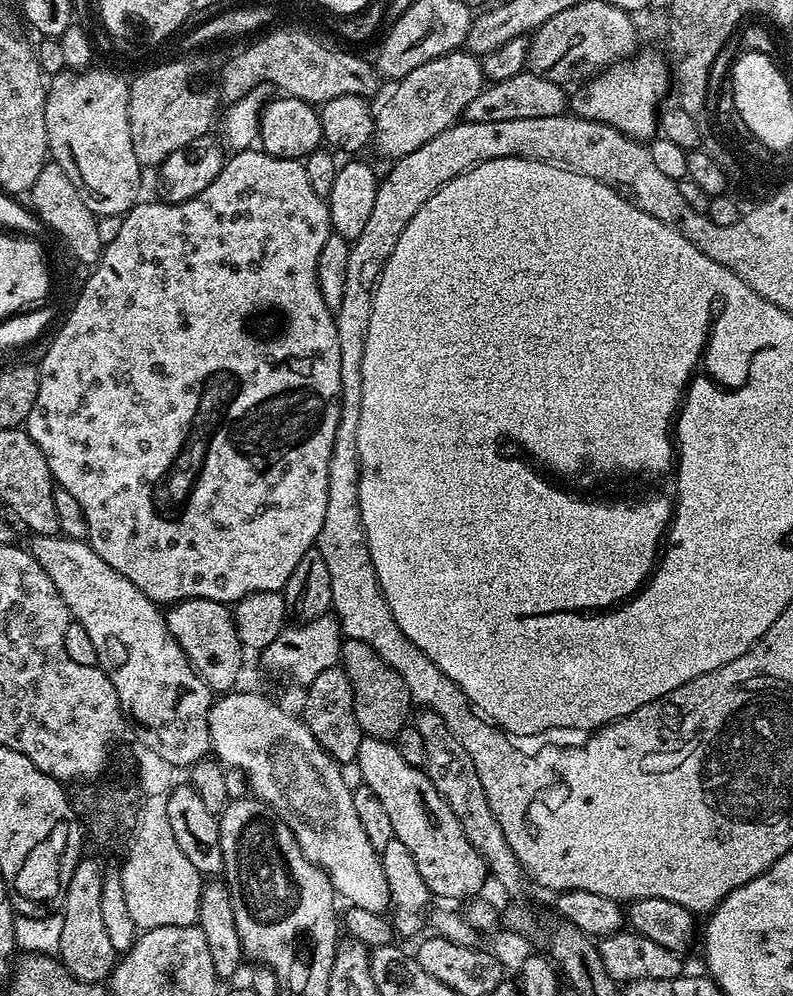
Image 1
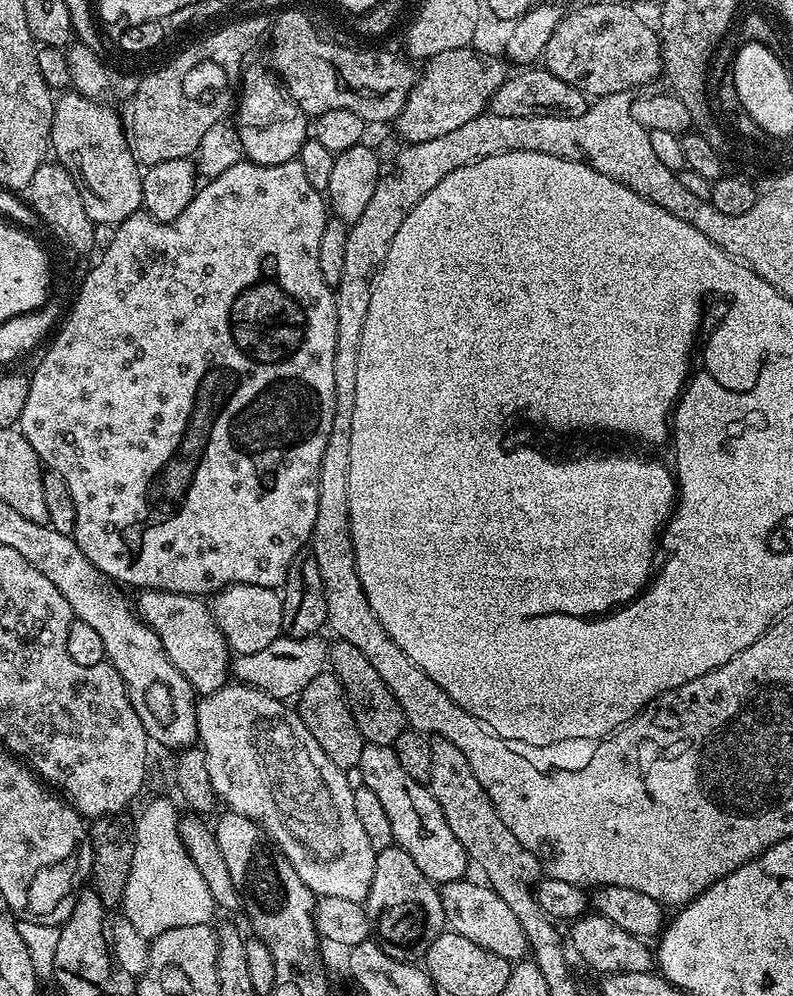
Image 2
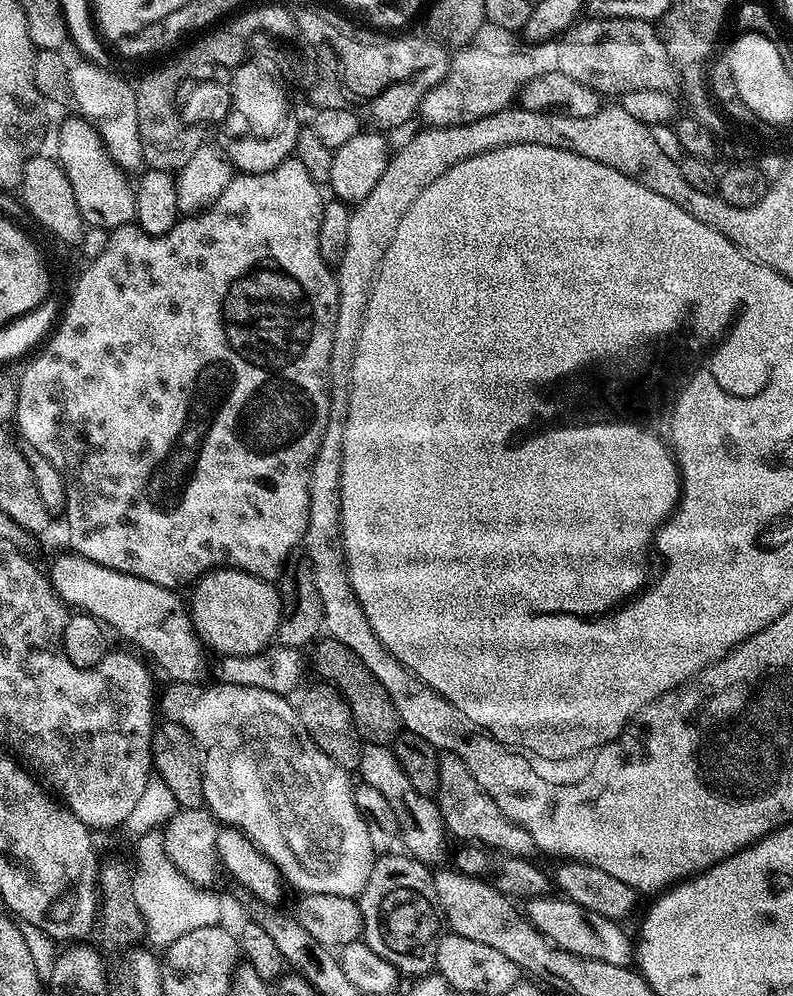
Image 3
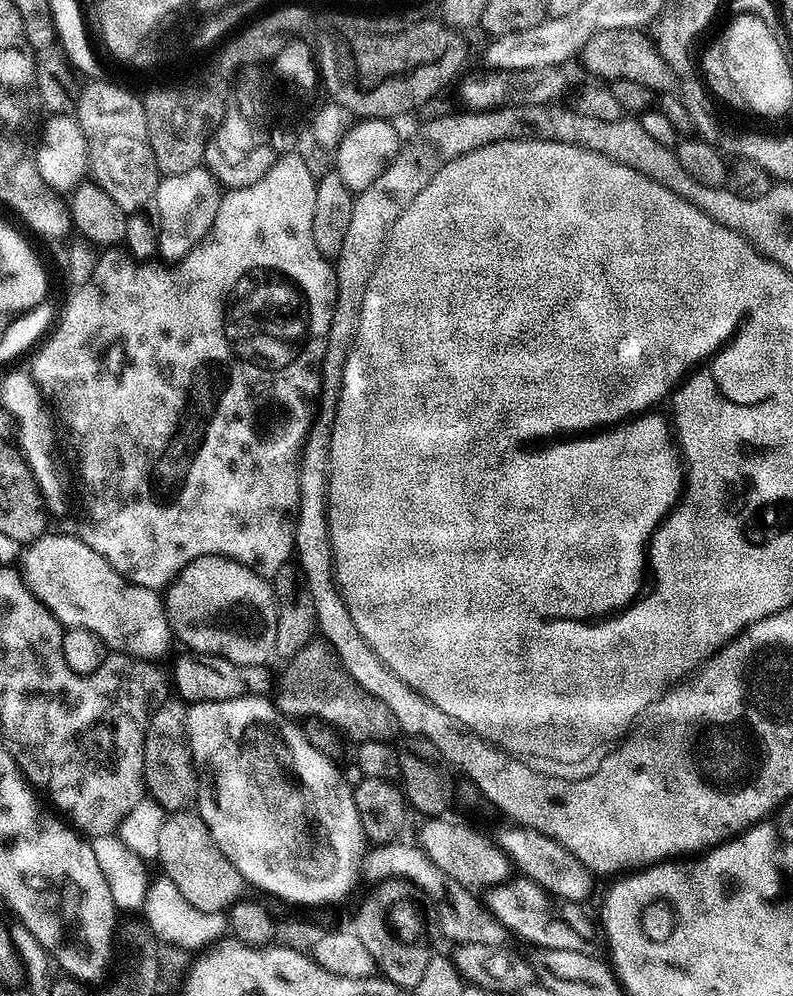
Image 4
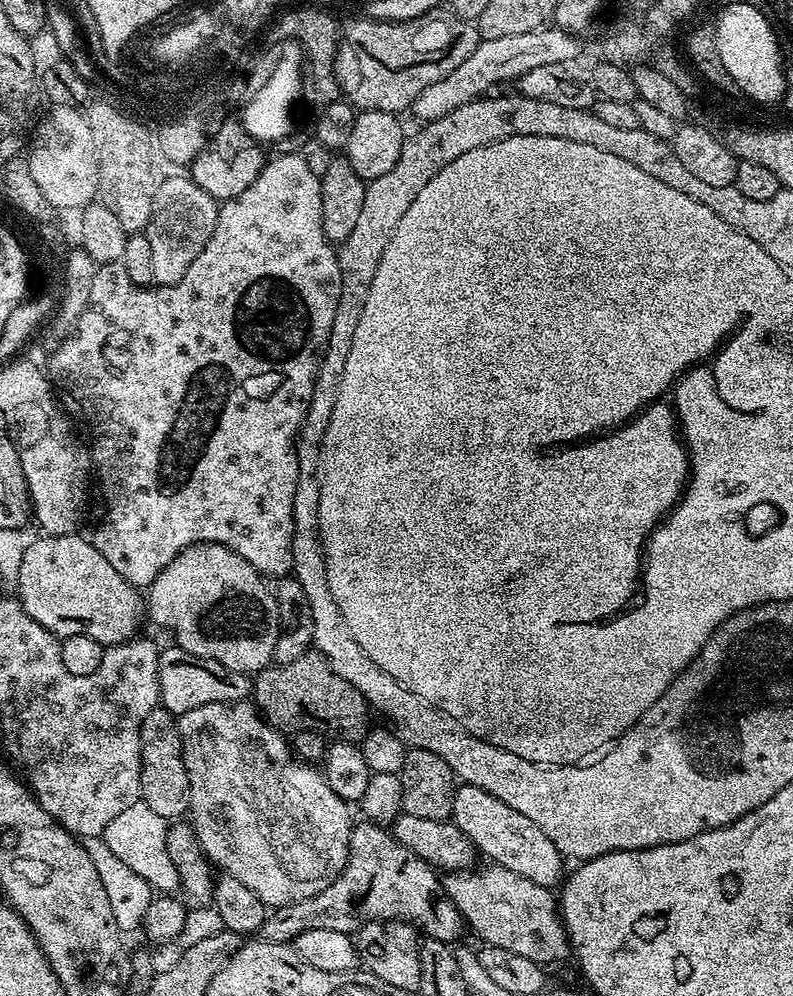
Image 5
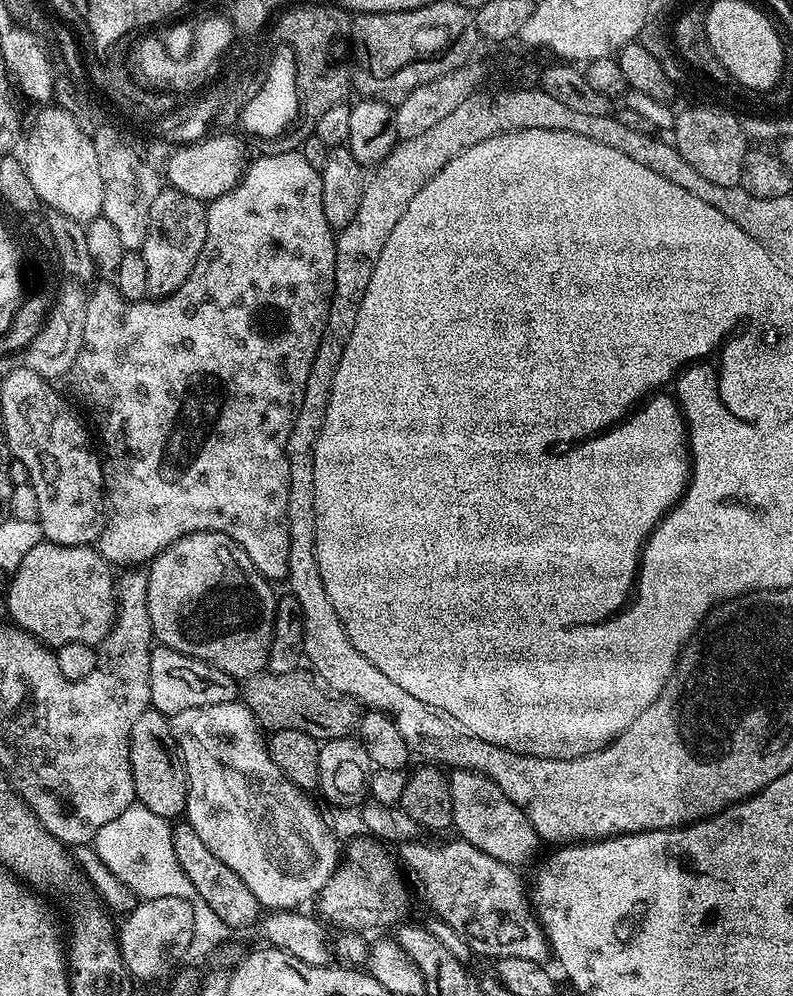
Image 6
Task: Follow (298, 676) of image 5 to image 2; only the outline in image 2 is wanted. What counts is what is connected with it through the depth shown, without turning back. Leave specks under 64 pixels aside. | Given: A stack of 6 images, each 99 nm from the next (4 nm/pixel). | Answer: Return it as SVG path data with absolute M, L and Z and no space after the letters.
M336 638L328 644L327 667L342 682L344 693L348 695L348 705L354 714L354 722L358 730L363 734L365 741L370 744L387 744L391 746L402 734L406 727L406 721L402 714L402 706L398 706L398 698L382 682L378 670L370 666L370 658L358 650L358 646Z

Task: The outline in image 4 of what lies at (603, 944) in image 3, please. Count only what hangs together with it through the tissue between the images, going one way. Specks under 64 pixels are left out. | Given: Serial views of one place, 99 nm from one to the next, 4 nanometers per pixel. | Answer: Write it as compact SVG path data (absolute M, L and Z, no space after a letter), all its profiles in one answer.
M516 878L491 889L487 893L486 902L504 928L514 936L529 940L536 948L578 950L587 956L597 955L601 951L599 948L602 948L602 936L597 925L592 925L586 917L580 916L576 909L579 907L575 903L561 902L549 896L544 889L527 878Z

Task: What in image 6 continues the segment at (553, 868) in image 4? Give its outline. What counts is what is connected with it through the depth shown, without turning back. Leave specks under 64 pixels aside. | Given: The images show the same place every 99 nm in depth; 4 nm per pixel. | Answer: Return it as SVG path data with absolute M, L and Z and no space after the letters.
M454 768L447 773L450 786L450 803L454 806L452 828L461 840L470 842L478 850L498 858L498 862L521 866L542 847L542 841L530 818L510 798L498 790L490 778L480 772L471 772L465 768Z

